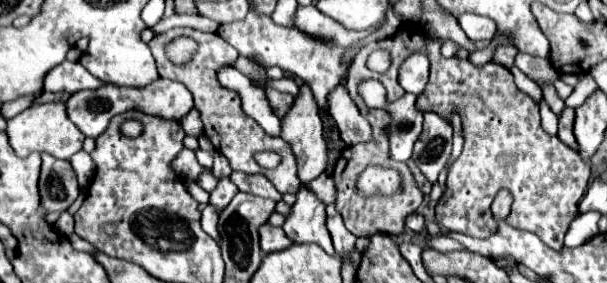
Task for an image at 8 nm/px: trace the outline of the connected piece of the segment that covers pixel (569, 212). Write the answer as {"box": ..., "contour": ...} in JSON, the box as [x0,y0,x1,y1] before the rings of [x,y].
{"box":[417,38,591,252],"contour":[[[429,38],[431,76],[417,104],[421,110],[435,110],[443,116],[453,106],[461,110],[465,146],[449,168],[445,194],[437,204],[437,222],[447,230],[489,238],[497,232],[491,202],[501,188],[507,188],[515,198],[507,224],[537,234],[549,248],[559,252],[571,222],[579,216],[579,200],[591,176],[589,164],[557,136],[543,132],[539,106],[517,86],[513,94],[513,74],[507,68],[493,62],[477,68],[469,60],[443,58],[439,48],[441,44]]]}

